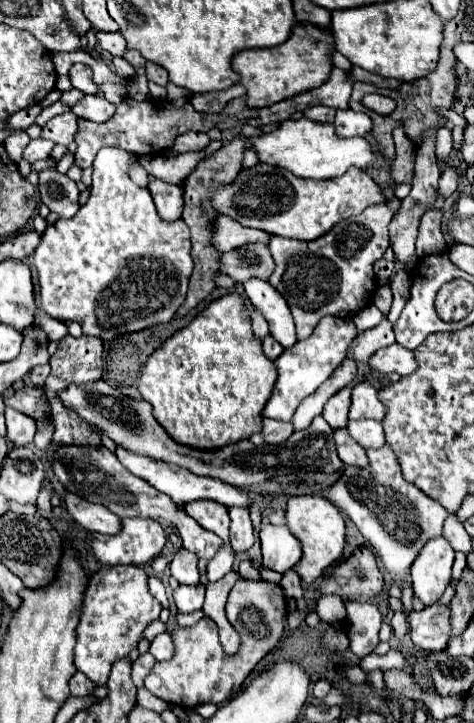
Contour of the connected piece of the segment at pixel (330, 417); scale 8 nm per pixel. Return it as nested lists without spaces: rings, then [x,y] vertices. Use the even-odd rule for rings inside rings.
[[[342,389],[328,399],[322,417],[332,429],[342,429],[348,423],[348,407],[350,407],[350,389]]]

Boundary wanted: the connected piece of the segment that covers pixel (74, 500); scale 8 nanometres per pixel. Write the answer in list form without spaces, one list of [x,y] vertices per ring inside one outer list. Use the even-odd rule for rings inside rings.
[[[64,491],[64,493],[66,493],[64,495],[64,505],[80,527],[84,527],[86,531],[106,533],[106,535],[118,533],[122,519],[118,515],[110,513],[110,509],[106,509],[102,505],[88,503],[88,501],[80,499],[78,495],[74,495],[70,491]]]

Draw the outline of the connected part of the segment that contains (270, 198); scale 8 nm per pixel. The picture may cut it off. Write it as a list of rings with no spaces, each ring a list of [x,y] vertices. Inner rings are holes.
[[[256,165],[252,169],[242,169],[232,185],[224,185],[214,193],[214,209],[222,215],[232,217],[244,227],[262,229],[270,235],[290,237],[300,241],[314,241],[328,233],[338,221],[360,215],[368,205],[386,203],[382,189],[372,181],[372,177],[362,169],[348,169],[338,179],[314,181],[300,179],[286,169]]]

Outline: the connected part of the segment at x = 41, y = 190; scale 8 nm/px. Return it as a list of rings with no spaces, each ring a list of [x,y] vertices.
[[[48,167],[40,171],[38,181],[38,195],[40,201],[60,217],[74,217],[78,211],[78,187],[68,177],[58,173],[56,167]]]

